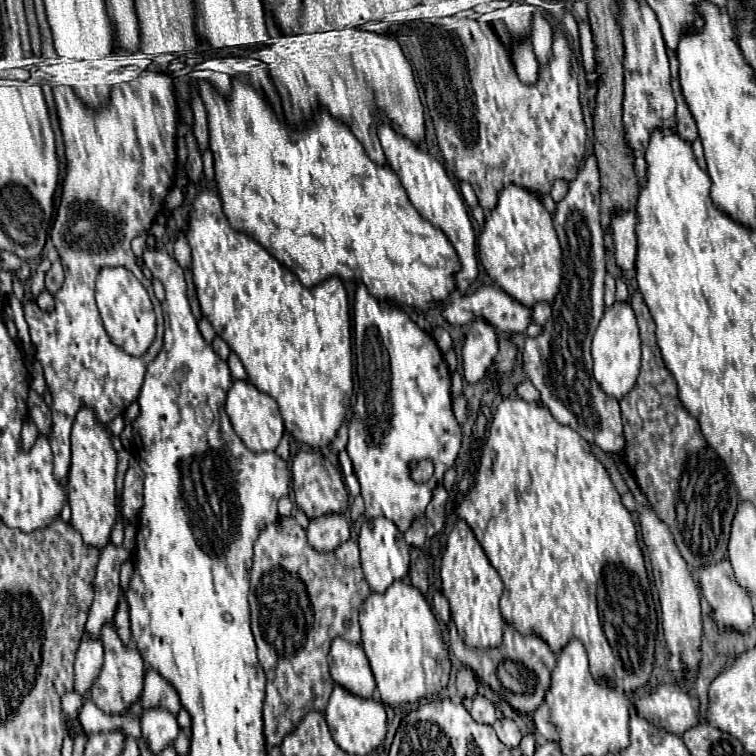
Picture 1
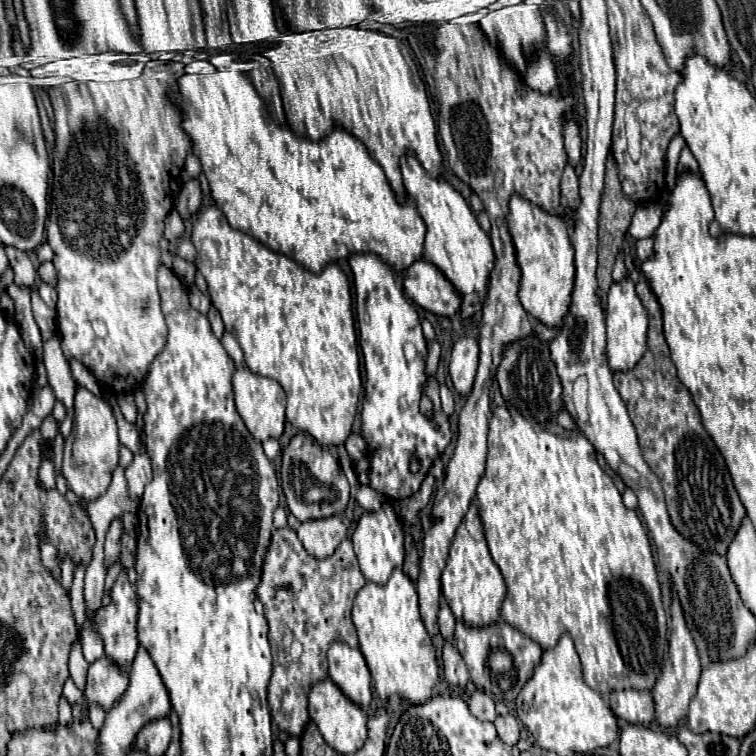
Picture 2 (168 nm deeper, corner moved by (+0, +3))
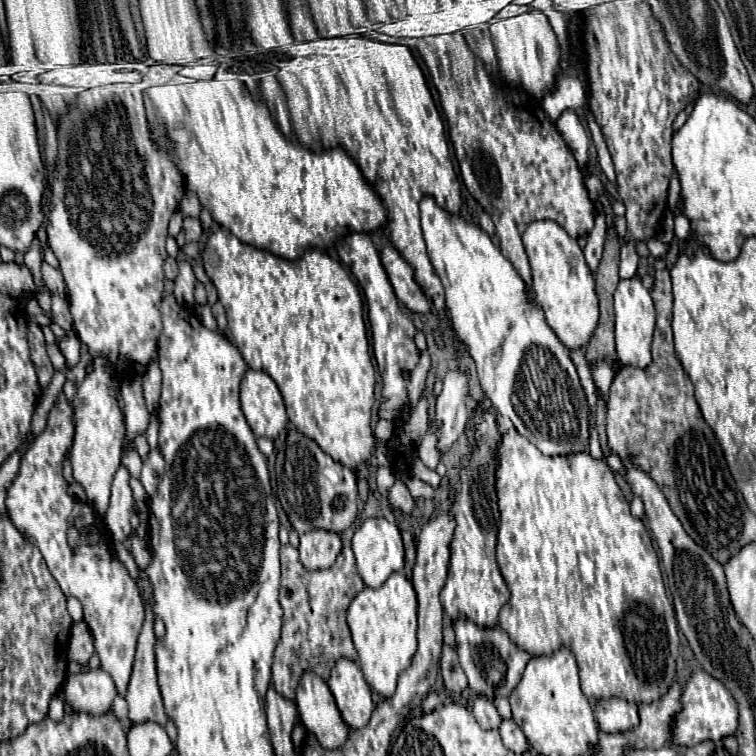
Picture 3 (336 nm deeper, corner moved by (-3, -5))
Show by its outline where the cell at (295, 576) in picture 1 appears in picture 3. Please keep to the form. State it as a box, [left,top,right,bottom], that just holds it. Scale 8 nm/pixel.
[272,534,364,700]

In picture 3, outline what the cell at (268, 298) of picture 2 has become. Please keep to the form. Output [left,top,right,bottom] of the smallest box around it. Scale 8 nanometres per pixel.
[202,228,390,468]

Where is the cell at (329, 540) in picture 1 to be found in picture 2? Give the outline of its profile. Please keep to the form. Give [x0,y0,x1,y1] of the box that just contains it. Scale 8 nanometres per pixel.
[297,516,347,558]

